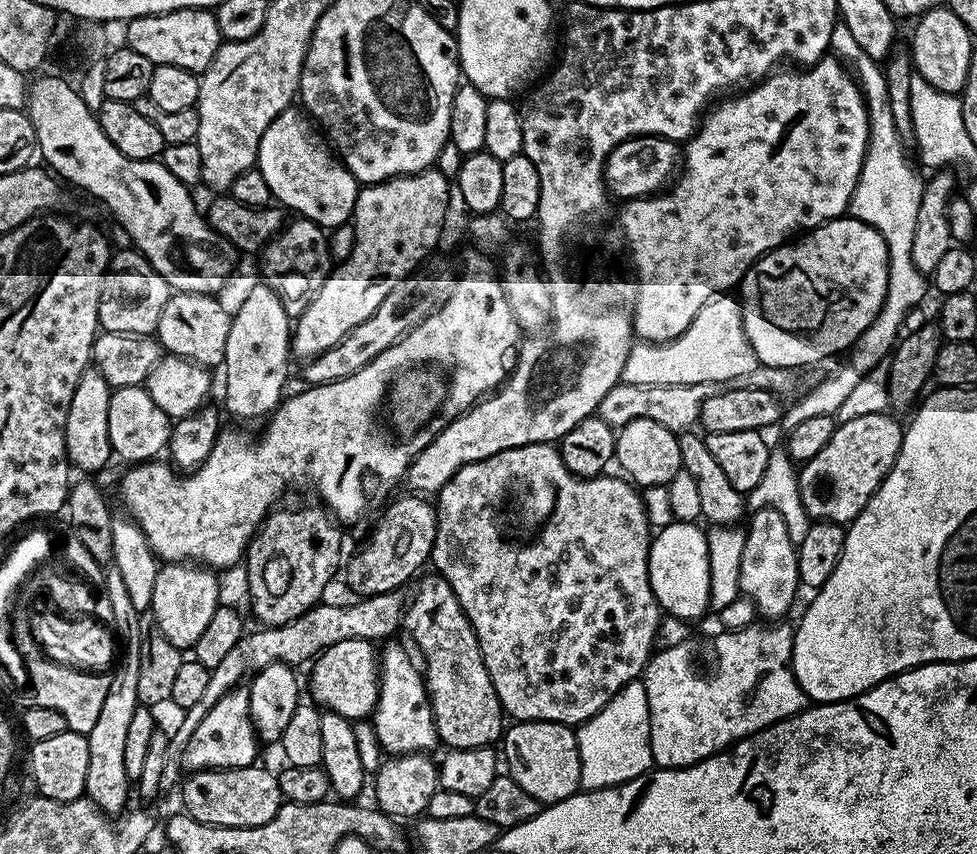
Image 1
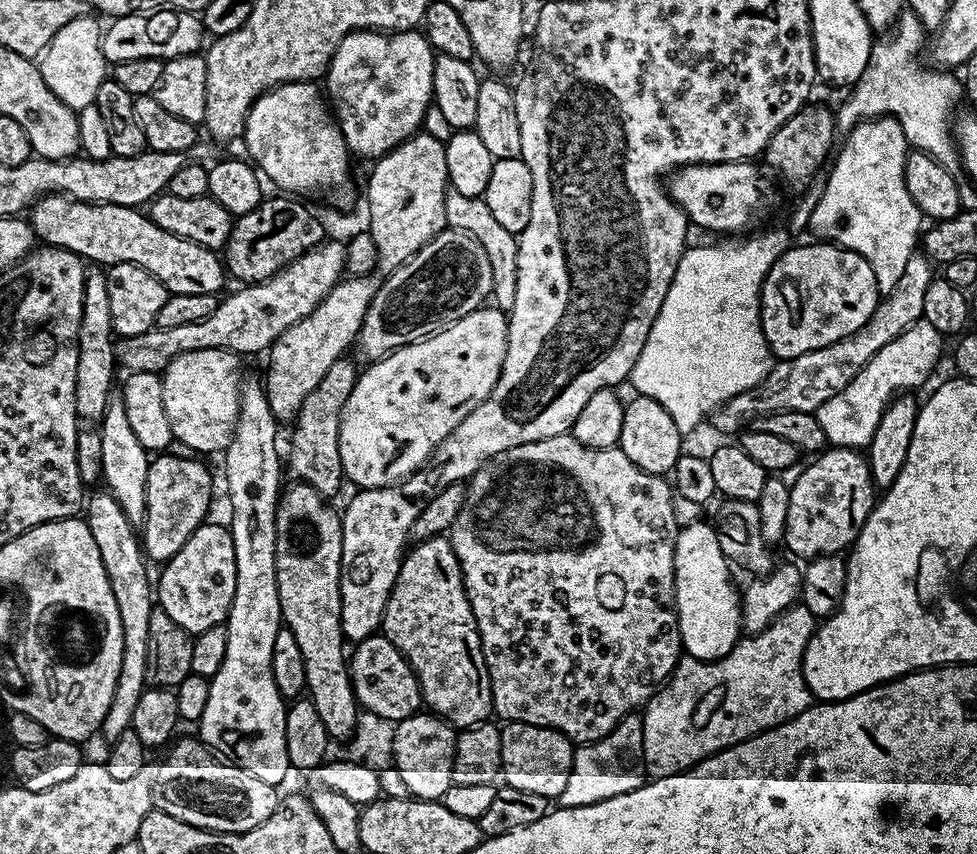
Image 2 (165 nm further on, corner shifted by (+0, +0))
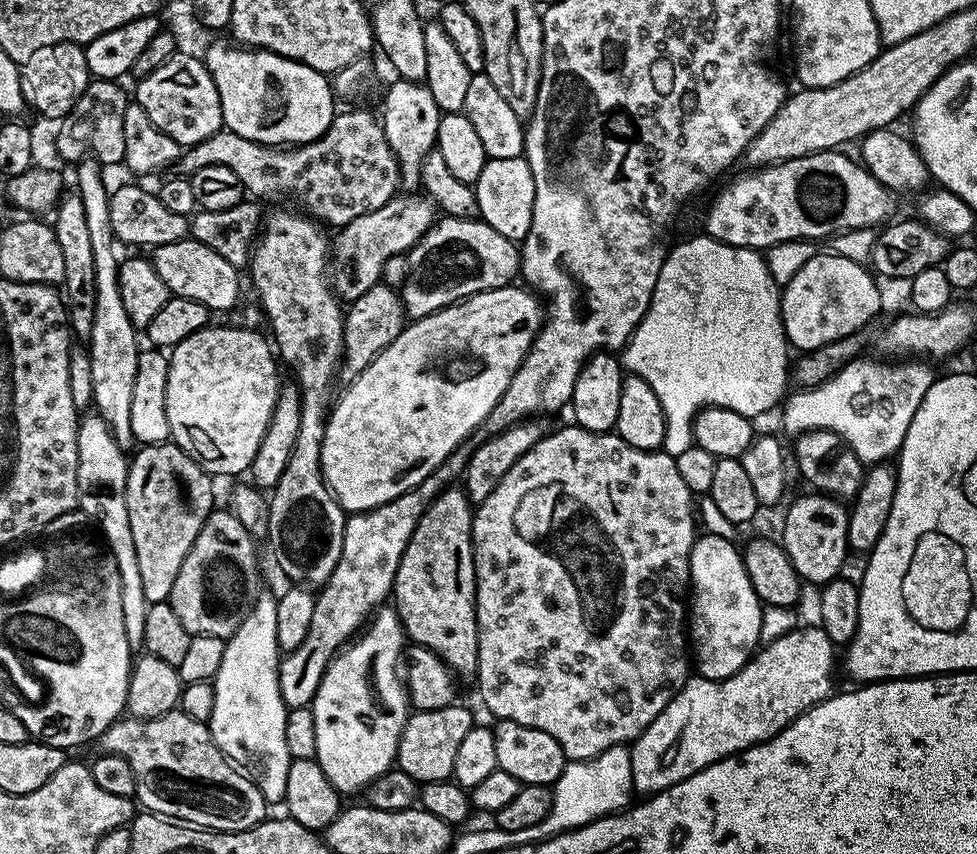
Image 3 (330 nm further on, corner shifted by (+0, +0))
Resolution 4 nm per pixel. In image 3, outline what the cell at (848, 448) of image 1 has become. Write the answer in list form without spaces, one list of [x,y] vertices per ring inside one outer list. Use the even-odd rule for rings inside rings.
[[[808,494],[800,496],[788,508],[784,516],[782,543],[794,570],[801,581],[808,580],[815,586],[823,586],[841,575],[840,567],[850,556],[848,546],[849,509],[835,496]]]

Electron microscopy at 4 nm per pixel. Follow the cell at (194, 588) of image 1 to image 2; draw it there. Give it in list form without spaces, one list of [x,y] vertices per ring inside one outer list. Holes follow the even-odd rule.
[[[205,522],[163,565],[158,576],[158,604],[189,634],[210,630],[210,626],[224,624],[234,602],[236,567],[234,566],[234,538],[227,527]]]

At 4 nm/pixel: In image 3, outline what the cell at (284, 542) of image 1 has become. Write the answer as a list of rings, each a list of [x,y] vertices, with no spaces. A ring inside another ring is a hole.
[[[383,282],[374,285],[362,298],[351,301],[344,313],[344,358],[340,361],[339,379],[350,382],[398,338],[398,334],[406,327],[406,313],[400,293]]]

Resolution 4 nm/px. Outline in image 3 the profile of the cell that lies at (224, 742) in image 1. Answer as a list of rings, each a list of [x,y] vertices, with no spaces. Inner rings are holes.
[[[261,591],[254,606],[238,626],[238,630],[229,636],[222,654],[222,666],[212,684],[214,690],[214,714],[209,718],[208,731],[214,742],[223,750],[225,756],[240,769],[244,775],[256,783],[269,805],[279,805],[286,794],[286,774],[290,770],[293,758],[286,750],[286,718],[288,710],[280,693],[280,661],[282,653],[278,646],[278,610],[276,596]]]

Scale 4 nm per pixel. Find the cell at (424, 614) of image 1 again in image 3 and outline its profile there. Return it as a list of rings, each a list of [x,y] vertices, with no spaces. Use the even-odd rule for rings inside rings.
[[[453,486],[437,494],[418,526],[414,526],[414,534],[410,534],[402,562],[398,562],[396,581],[392,584],[394,607],[405,637],[413,644],[434,650],[460,678],[475,677],[478,670],[473,515],[474,505],[463,487]]]

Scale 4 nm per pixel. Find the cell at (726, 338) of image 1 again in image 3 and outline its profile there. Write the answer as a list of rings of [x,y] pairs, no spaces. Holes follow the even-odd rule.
[[[701,234],[701,236],[694,237],[693,240],[682,241],[673,252],[671,249],[665,255],[664,265],[658,274],[658,286],[654,290],[650,306],[646,310],[642,322],[637,326],[636,333],[629,338],[622,349],[622,367],[625,373],[642,378],[651,386],[654,394],[658,394],[658,402],[662,402],[664,421],[666,422],[663,451],[668,455],[676,457],[678,454],[683,454],[686,449],[693,447],[692,423],[697,412],[702,408],[729,408],[743,416],[757,418],[756,416],[770,411],[776,403],[777,407],[785,399],[786,393],[789,391],[788,380],[790,384],[790,360],[788,364],[790,345],[787,336],[784,335],[784,324],[780,320],[781,295],[781,289],[768,269],[767,259],[755,248],[730,246],[713,240],[707,234]]]

